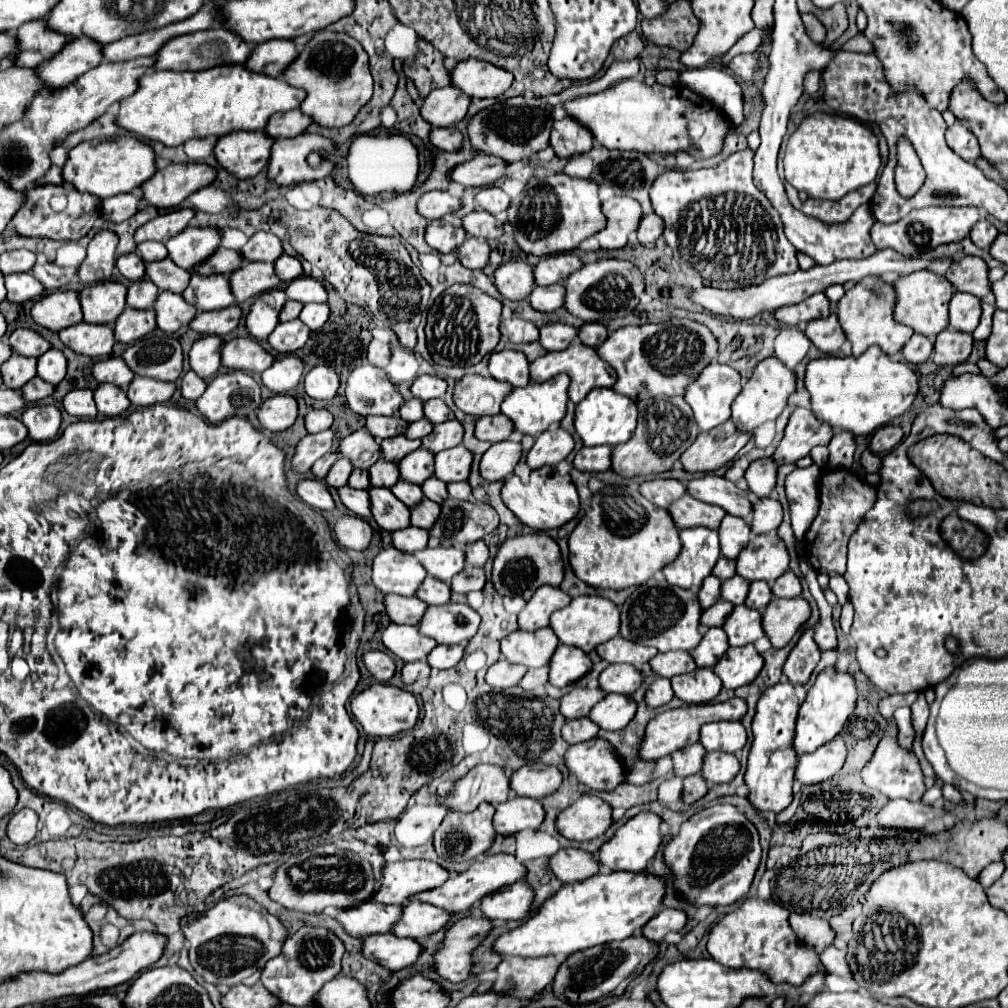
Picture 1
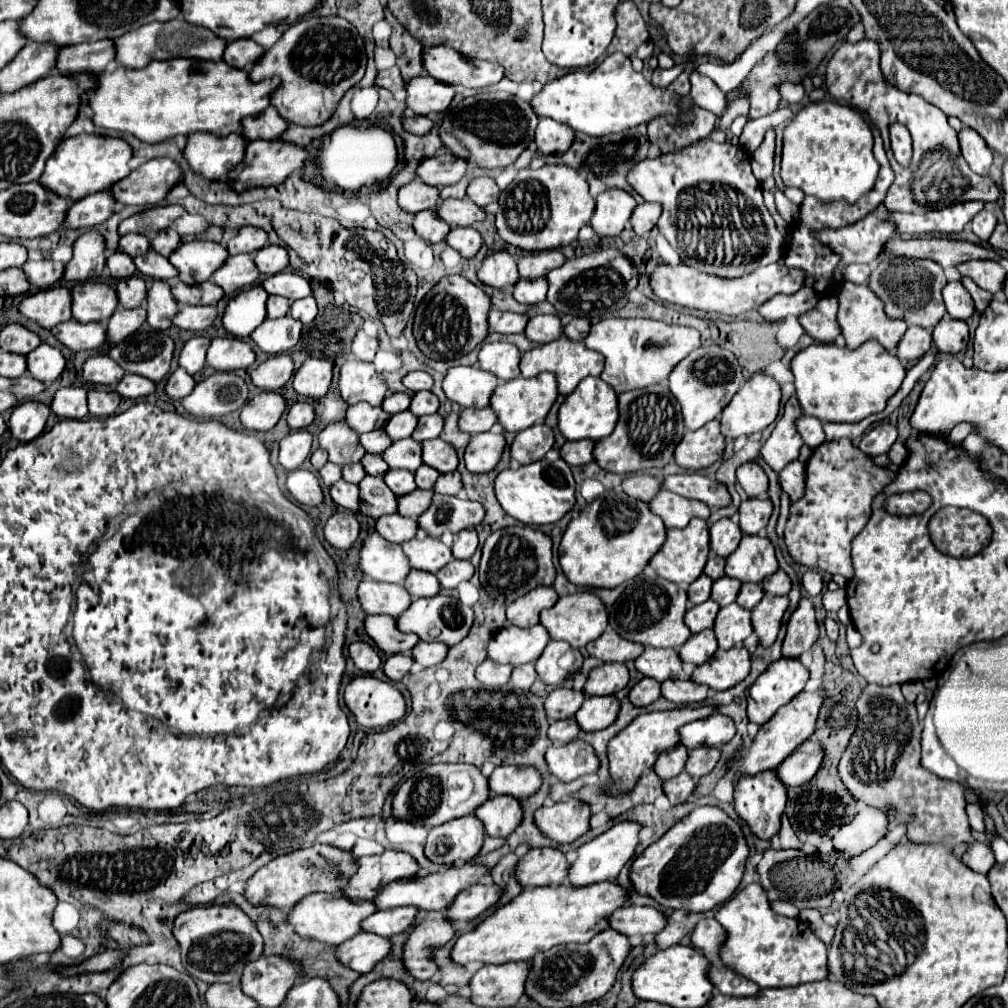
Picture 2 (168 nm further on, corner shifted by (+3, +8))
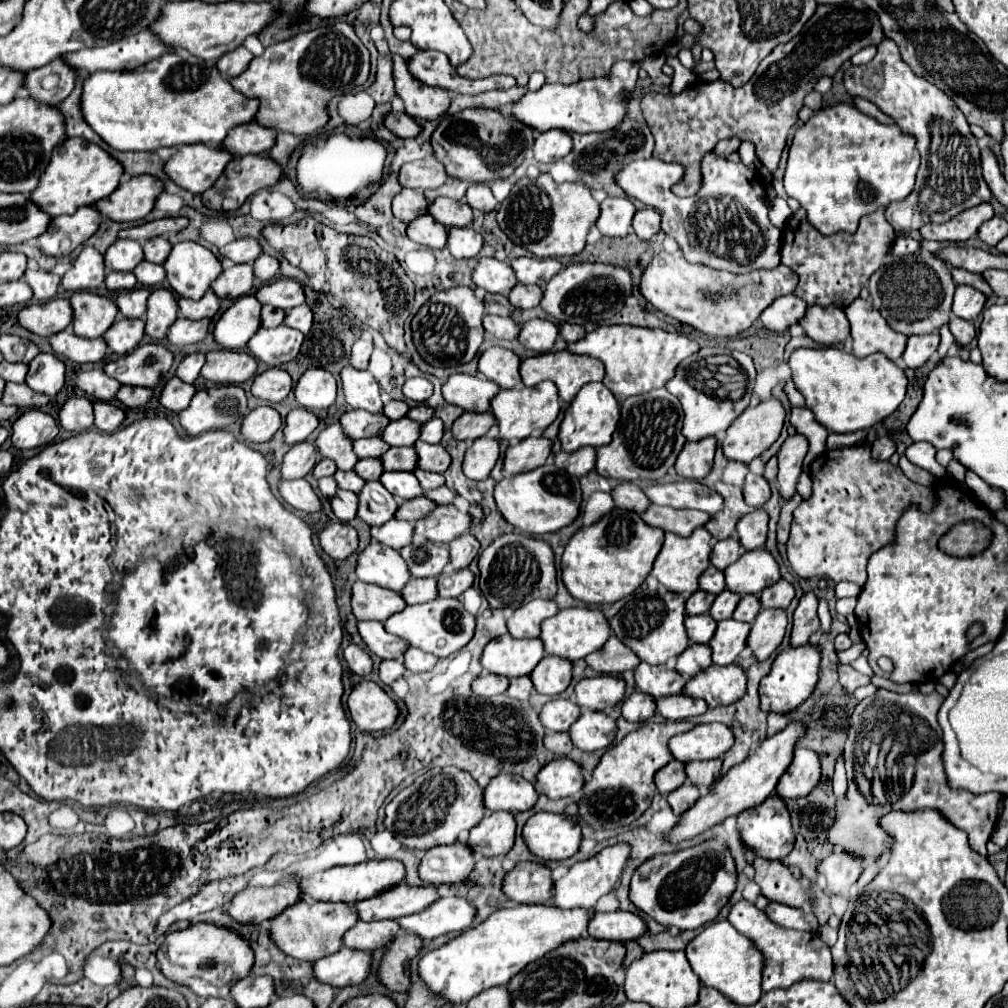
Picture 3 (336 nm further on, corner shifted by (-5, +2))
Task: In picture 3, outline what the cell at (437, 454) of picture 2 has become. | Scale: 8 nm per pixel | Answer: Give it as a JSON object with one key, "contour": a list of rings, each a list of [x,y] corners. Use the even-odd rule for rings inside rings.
{"contour":[[[418,440],[414,444],[416,452],[418,452],[418,468],[420,470],[428,470],[428,472],[446,472],[448,464],[452,462],[452,456],[448,450],[444,450],[440,444],[432,446],[432,444],[426,444],[422,440]]]}

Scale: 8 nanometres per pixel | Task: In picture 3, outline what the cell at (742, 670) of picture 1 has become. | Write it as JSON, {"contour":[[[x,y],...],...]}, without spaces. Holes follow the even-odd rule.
{"contour":[[[712,664],[704,672],[688,680],[684,694],[692,698],[702,698],[708,702],[710,708],[716,708],[716,706],[726,706],[740,700],[746,692],[746,682],[748,682],[748,676],[742,666],[728,664],[720,668]]]}

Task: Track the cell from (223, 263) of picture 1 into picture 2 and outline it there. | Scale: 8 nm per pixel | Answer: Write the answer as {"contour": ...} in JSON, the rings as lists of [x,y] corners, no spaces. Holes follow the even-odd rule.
{"contour":[[[192,240],[182,242],[176,252],[168,256],[170,264],[178,270],[178,280],[192,286],[206,282],[228,258],[228,250],[218,242]]]}

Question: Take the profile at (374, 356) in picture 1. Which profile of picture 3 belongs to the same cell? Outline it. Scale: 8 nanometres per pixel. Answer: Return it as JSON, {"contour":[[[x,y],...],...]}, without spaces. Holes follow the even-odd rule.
{"contour":[[[368,332],[362,334],[362,338],[352,346],[352,356],[350,356],[350,364],[358,370],[366,370],[368,368],[368,362],[370,362],[370,356],[372,356],[372,350],[374,350],[374,342],[372,342],[372,336]]]}

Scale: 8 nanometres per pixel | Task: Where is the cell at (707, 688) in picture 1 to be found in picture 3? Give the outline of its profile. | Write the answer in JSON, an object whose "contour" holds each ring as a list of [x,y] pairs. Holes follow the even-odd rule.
{"contour":[[[682,692],[680,696],[662,696],[660,700],[656,700],[656,704],[658,712],[666,720],[686,720],[708,710],[708,704],[704,704],[704,700],[692,700],[692,696],[684,696]]]}

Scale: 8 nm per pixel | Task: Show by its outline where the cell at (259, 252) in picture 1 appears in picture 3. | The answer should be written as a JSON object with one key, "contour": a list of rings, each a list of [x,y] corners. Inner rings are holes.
{"contour":[[[242,236],[242,238],[236,238],[234,242],[226,244],[220,248],[220,254],[224,258],[230,258],[232,262],[236,264],[244,264],[244,262],[254,262],[260,254],[262,254],[262,246],[256,238],[250,238],[250,236]]]}

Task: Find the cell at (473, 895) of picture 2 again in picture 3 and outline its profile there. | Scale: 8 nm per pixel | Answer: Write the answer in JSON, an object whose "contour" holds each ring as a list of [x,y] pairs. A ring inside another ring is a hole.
{"contour":[[[442,898],[428,906],[424,912],[402,916],[396,922],[406,932],[414,932],[424,940],[432,940],[436,936],[448,932],[462,932],[470,928],[476,916],[476,908],[466,898]]]}

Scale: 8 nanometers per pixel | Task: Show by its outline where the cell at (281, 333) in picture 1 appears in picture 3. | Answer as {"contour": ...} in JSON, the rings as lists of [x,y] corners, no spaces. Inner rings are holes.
{"contour":[[[288,326],[278,328],[260,328],[248,342],[248,348],[254,358],[266,362],[268,366],[282,366],[288,360],[294,360],[302,348],[304,334]]]}

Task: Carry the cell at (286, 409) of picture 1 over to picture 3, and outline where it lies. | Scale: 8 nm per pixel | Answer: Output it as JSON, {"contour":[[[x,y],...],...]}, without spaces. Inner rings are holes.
{"contour":[[[270,406],[254,408],[242,422],[242,436],[246,442],[266,442],[282,426],[280,414]]]}

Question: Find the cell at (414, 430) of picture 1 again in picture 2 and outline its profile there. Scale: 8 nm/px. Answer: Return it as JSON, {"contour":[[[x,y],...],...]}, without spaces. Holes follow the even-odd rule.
{"contour":[[[410,410],[398,412],[398,414],[394,414],[394,416],[388,420],[388,424],[384,426],[384,432],[386,432],[392,440],[410,438],[412,430],[416,428],[416,422],[418,422],[418,418],[416,418]]]}

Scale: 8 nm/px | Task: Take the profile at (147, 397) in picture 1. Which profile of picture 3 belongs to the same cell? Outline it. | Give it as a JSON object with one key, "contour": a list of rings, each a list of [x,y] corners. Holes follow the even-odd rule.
{"contour":[[[122,386],[116,398],[128,408],[138,408],[138,406],[144,406],[152,398],[152,390],[140,388],[140,386]]]}

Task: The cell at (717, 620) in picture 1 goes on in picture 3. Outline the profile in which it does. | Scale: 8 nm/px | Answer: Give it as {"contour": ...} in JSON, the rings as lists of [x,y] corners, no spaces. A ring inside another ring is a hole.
{"contour":[[[700,614],[700,616],[688,616],[684,620],[686,632],[690,642],[698,642],[698,644],[708,644],[708,640],[714,636],[716,632],[716,620],[708,618],[708,614]]]}

